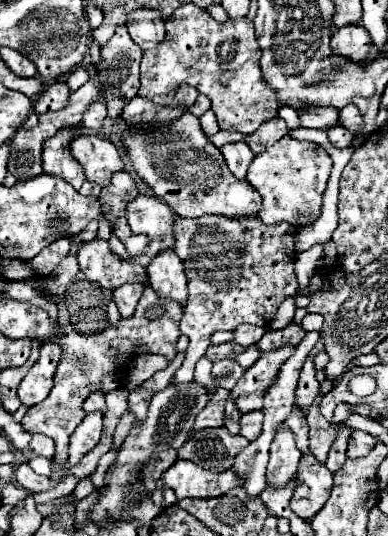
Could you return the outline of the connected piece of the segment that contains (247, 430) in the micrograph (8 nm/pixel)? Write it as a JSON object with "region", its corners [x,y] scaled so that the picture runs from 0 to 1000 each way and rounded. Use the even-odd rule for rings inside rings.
{"region":[[[647,767],[621,778],[621,812],[637,823],[657,823],[678,800],[678,767]]]}

